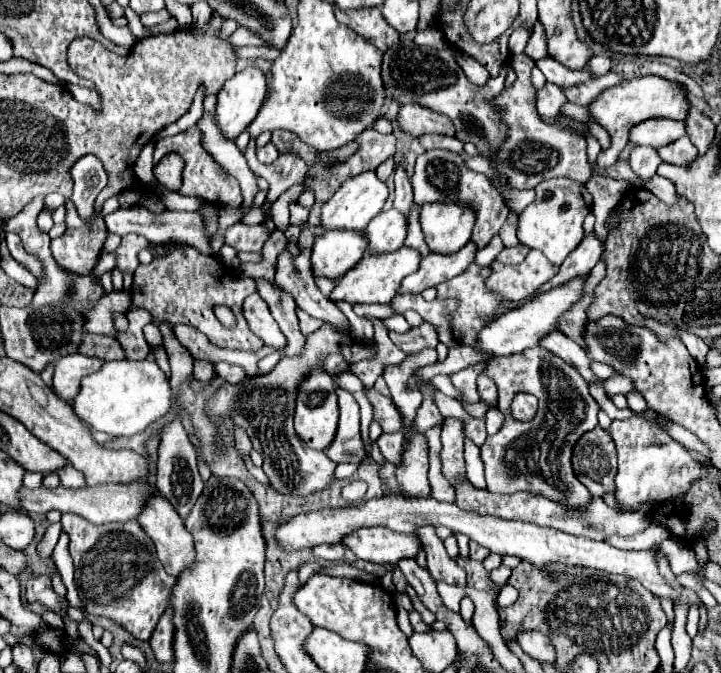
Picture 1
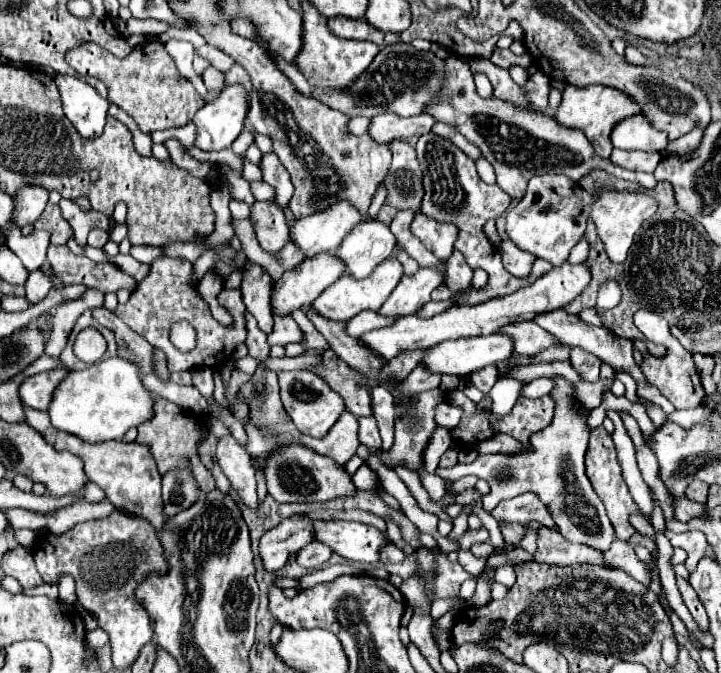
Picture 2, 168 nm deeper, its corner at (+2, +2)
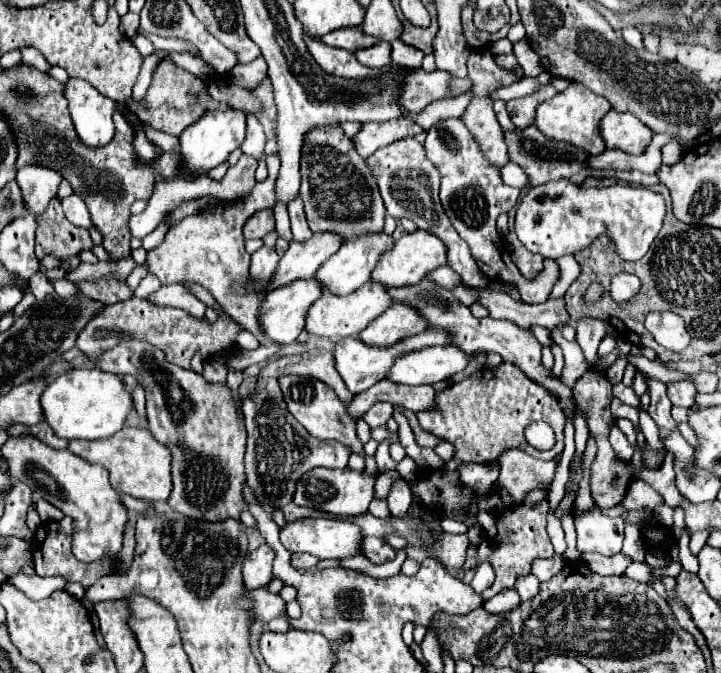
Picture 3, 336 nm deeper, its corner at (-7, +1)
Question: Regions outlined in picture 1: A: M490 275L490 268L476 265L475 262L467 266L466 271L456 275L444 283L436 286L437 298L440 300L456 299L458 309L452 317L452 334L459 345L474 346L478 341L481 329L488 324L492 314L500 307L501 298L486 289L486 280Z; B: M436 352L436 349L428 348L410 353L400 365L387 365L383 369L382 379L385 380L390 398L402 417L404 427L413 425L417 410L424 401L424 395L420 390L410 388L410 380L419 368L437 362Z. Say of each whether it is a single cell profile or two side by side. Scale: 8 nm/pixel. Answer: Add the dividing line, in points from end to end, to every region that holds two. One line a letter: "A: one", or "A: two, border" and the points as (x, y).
A: one
B: one

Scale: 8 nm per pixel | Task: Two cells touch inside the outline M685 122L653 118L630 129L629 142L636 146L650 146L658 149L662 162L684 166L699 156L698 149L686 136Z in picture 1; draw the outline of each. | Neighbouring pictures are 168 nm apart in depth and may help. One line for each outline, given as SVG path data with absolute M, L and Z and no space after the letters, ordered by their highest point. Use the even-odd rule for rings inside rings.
M665 118L646 119L630 129L629 142L636 146L659 149L681 139L686 133L684 121Z
M683 136L674 143L658 149L662 162L670 165L684 166L692 163L699 156L698 149L688 136Z

